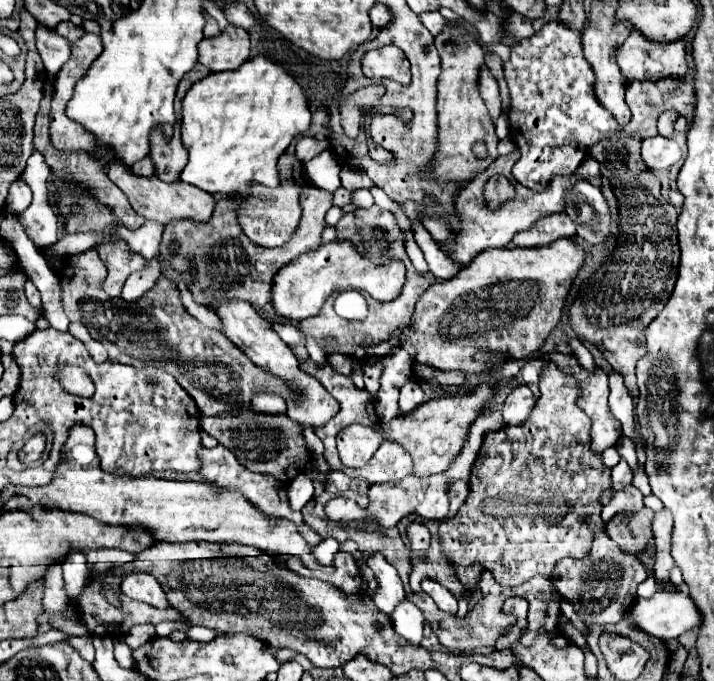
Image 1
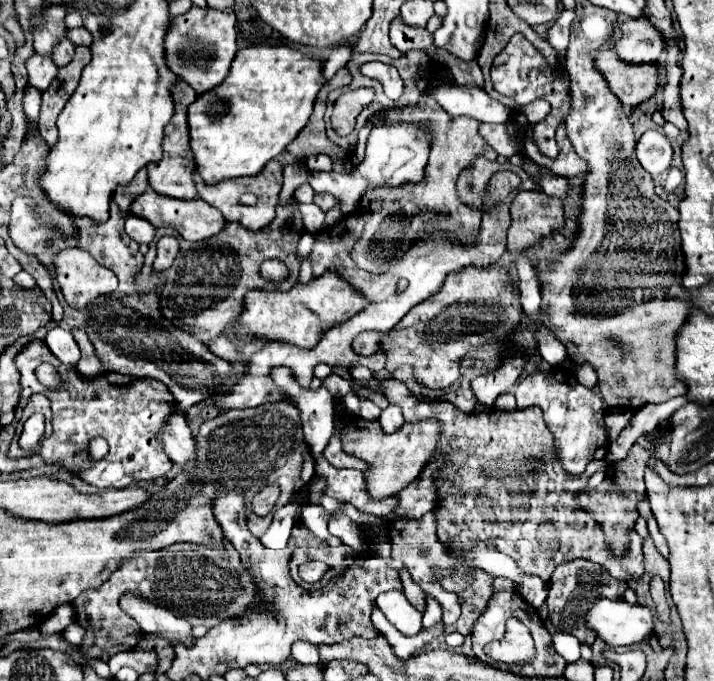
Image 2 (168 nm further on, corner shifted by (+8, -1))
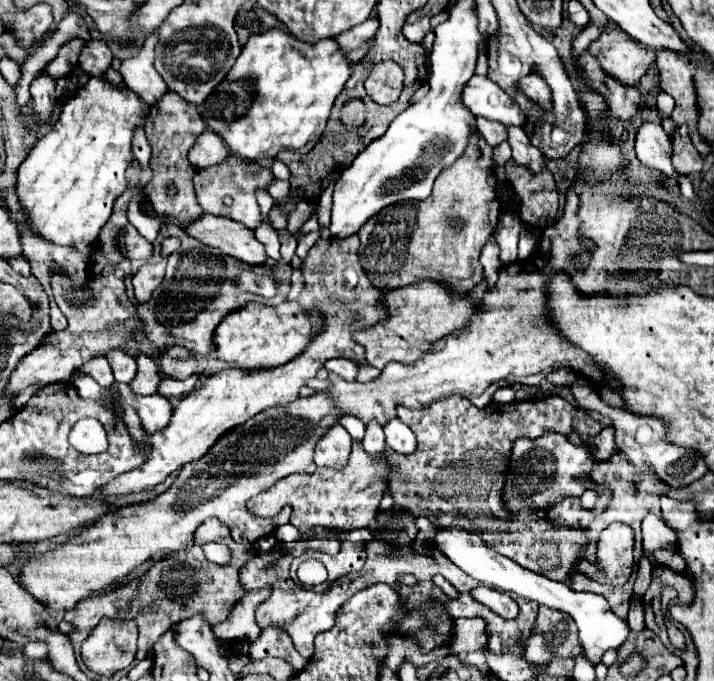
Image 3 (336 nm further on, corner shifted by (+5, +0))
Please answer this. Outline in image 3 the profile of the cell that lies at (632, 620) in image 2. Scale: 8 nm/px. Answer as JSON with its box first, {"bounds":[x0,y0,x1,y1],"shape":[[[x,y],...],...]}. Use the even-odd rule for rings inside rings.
{"bounds":[435,528,631,664],"shape":[[[441,528],[441,530],[437,530],[435,542],[437,542],[439,550],[453,564],[457,564],[463,572],[467,572],[471,578],[479,580],[481,584],[499,588],[503,592],[513,592],[515,596],[533,600],[541,606],[563,610],[569,616],[573,616],[573,620],[577,622],[577,628],[579,628],[579,642],[581,642],[581,646],[585,650],[585,656],[591,664],[597,664],[605,650],[619,648],[623,642],[627,642],[629,632],[631,632],[629,624],[627,624],[627,620],[613,614],[605,596],[593,594],[593,592],[575,592],[565,582],[555,582],[551,578],[543,578],[541,574],[535,574],[535,572],[519,566],[511,558],[495,552],[495,548],[487,546],[481,540],[479,534],[471,534],[471,532],[461,530],[461,528]]]}

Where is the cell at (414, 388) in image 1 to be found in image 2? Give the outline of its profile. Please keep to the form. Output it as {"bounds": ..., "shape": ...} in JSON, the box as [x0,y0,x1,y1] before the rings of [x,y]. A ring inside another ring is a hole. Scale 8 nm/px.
{"bounds":[380,405,404,435],"shape":[[[388,405],[388,409],[384,409],[382,415],[380,415],[380,427],[382,427],[382,431],[390,435],[390,433],[396,433],[402,425],[404,425],[404,417],[402,417],[400,407]]]}

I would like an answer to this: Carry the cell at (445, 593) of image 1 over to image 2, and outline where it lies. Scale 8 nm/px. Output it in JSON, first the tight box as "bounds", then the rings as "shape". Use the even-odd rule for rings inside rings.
{"bounds":[422,597,442,629],"shape":[[[426,597],[426,611],[424,611],[424,623],[422,623],[424,629],[430,629],[430,627],[434,627],[440,621],[442,621],[440,605],[432,597]]]}

